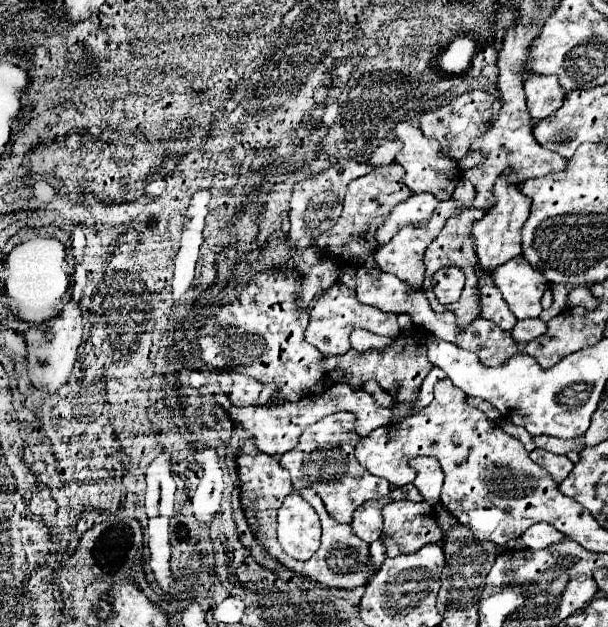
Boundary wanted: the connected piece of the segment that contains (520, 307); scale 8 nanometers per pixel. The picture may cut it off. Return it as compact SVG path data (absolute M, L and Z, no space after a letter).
M523 256L497 266L491 278L519 320L537 318L541 314L541 296L549 288L549 282L541 272L531 268Z

